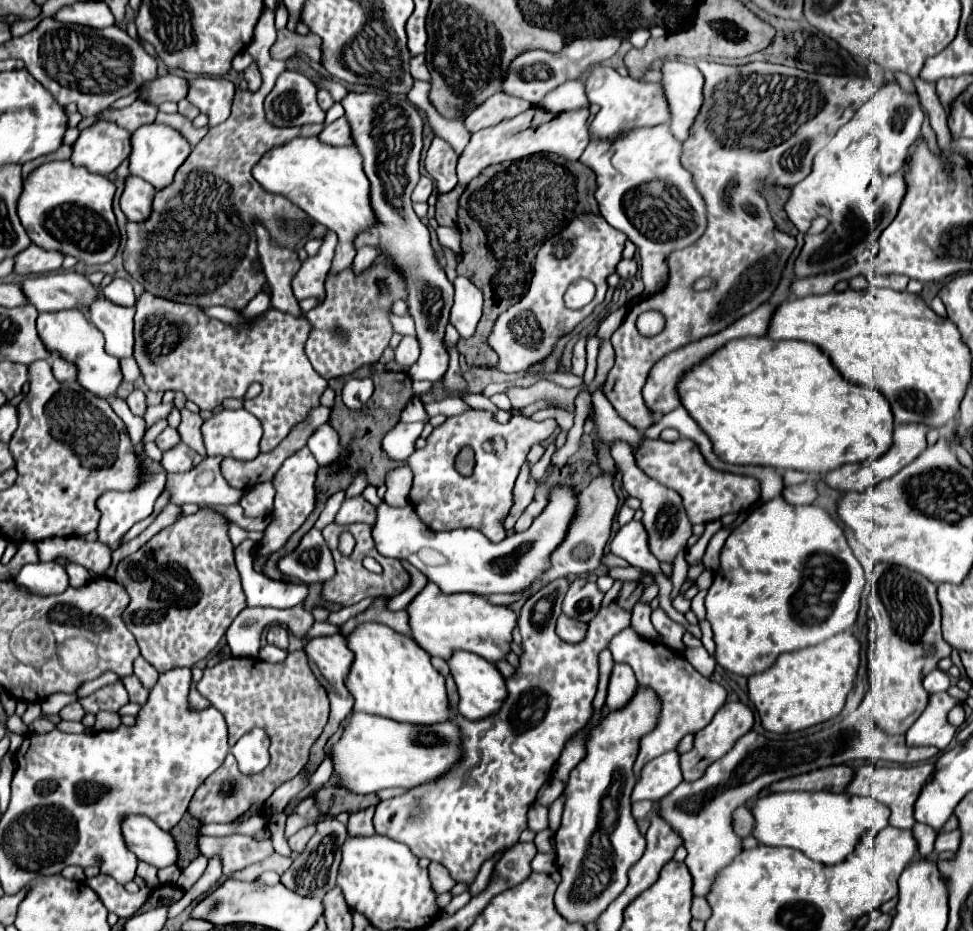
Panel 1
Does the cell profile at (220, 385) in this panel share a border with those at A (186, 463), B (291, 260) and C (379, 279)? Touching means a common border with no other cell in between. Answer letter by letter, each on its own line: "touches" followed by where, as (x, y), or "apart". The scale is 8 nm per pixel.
A: apart
B: touches (287, 312)
C: touches (305, 351)

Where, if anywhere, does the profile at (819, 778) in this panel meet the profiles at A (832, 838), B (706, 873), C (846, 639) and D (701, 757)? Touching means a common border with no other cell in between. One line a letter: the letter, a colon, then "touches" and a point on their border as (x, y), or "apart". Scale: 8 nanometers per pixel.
A: touches (808, 790)
B: touches (804, 773)
C: apart
D: apart

